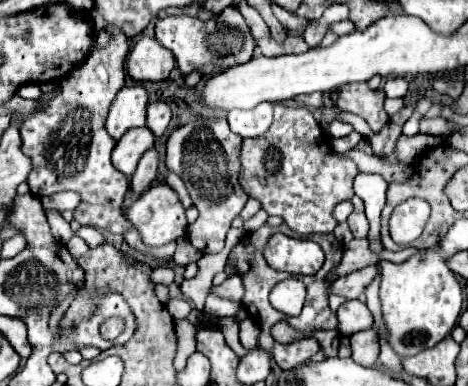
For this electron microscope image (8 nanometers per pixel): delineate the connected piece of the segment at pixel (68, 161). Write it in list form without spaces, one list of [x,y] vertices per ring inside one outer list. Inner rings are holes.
[[[105,29],[111,39],[105,47],[89,51],[89,59],[59,81],[57,93],[21,123],[23,151],[33,161],[27,185],[33,195],[43,197],[57,191],[79,191],[83,201],[75,211],[79,225],[101,227],[114,234],[123,234],[133,225],[123,217],[121,203],[129,189],[129,179],[111,165],[111,151],[117,141],[107,133],[105,119],[117,91],[125,85],[125,57],[129,39],[123,31]]]

